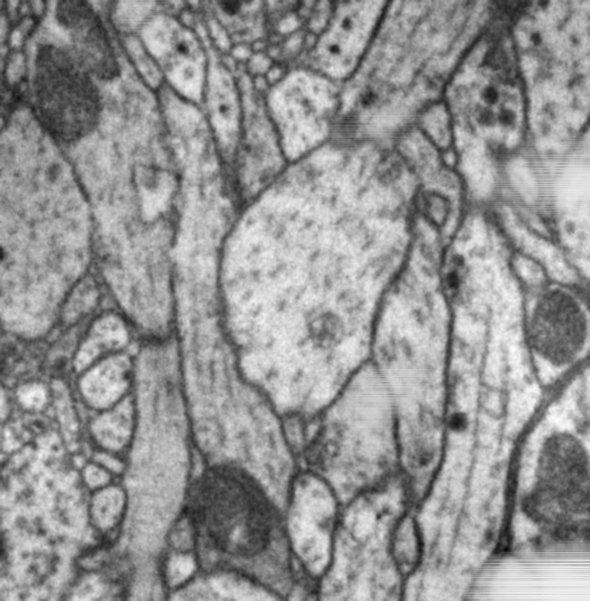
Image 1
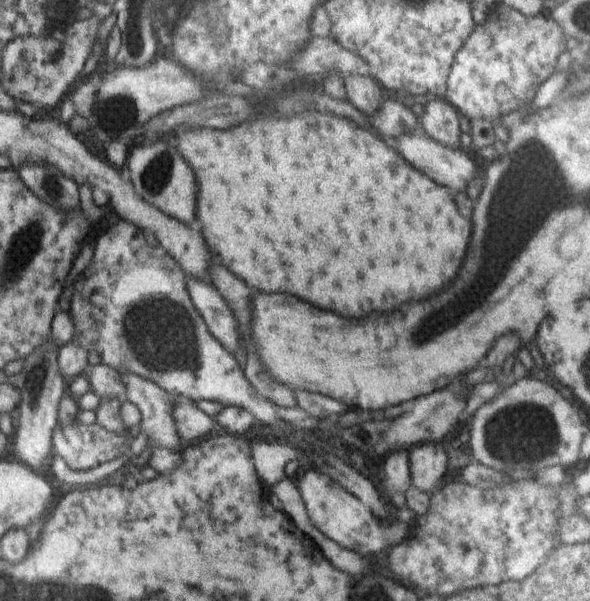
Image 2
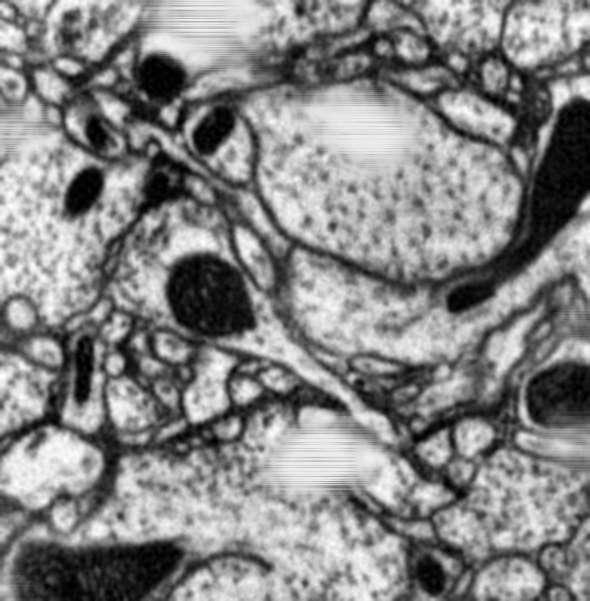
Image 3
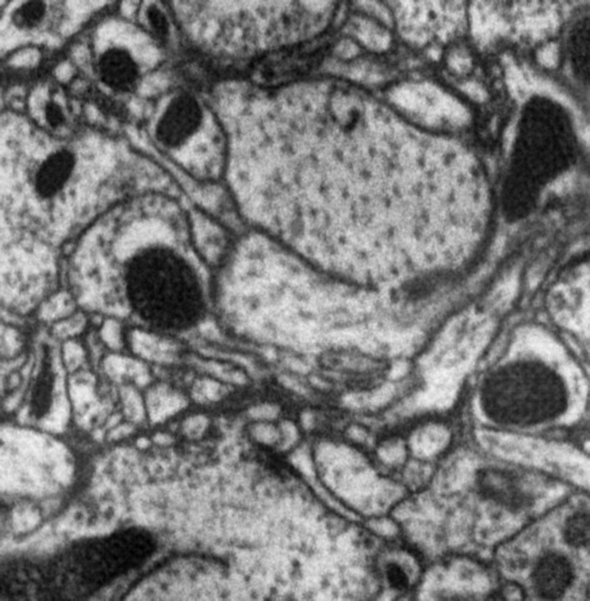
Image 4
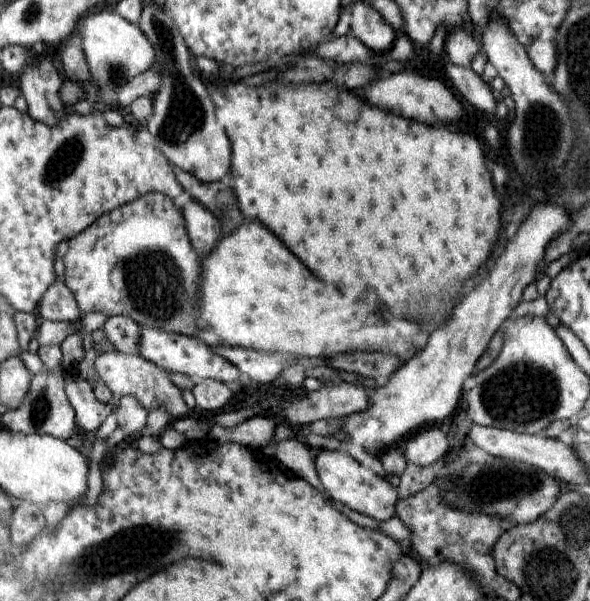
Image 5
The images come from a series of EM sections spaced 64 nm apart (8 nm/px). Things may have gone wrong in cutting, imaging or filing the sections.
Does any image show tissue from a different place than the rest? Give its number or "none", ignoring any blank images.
1

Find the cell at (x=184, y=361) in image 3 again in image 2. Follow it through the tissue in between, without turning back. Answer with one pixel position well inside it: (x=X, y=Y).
(x=105, y=382)

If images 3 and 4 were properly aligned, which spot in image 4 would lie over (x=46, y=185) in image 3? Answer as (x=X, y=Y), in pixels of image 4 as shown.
(x=8, y=177)

